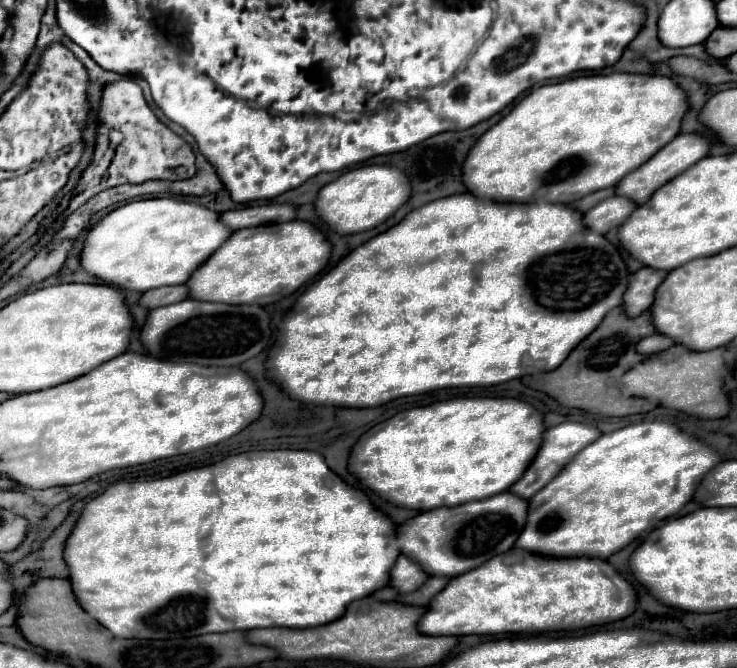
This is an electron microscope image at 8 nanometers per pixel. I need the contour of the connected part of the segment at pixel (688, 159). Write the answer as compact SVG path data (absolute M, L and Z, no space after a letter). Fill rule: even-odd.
M689 133L689 135L677 135L673 141L669 141L663 149L659 149L649 161L645 161L645 165L641 165L639 169L635 169L633 173L625 175L619 185L615 187L615 195L627 197L631 199L635 205L643 205L661 185L665 185L665 181L671 181L673 177L677 177L677 173L683 173L685 169L689 169L689 165L695 165L699 159L707 157L711 149L709 139Z

